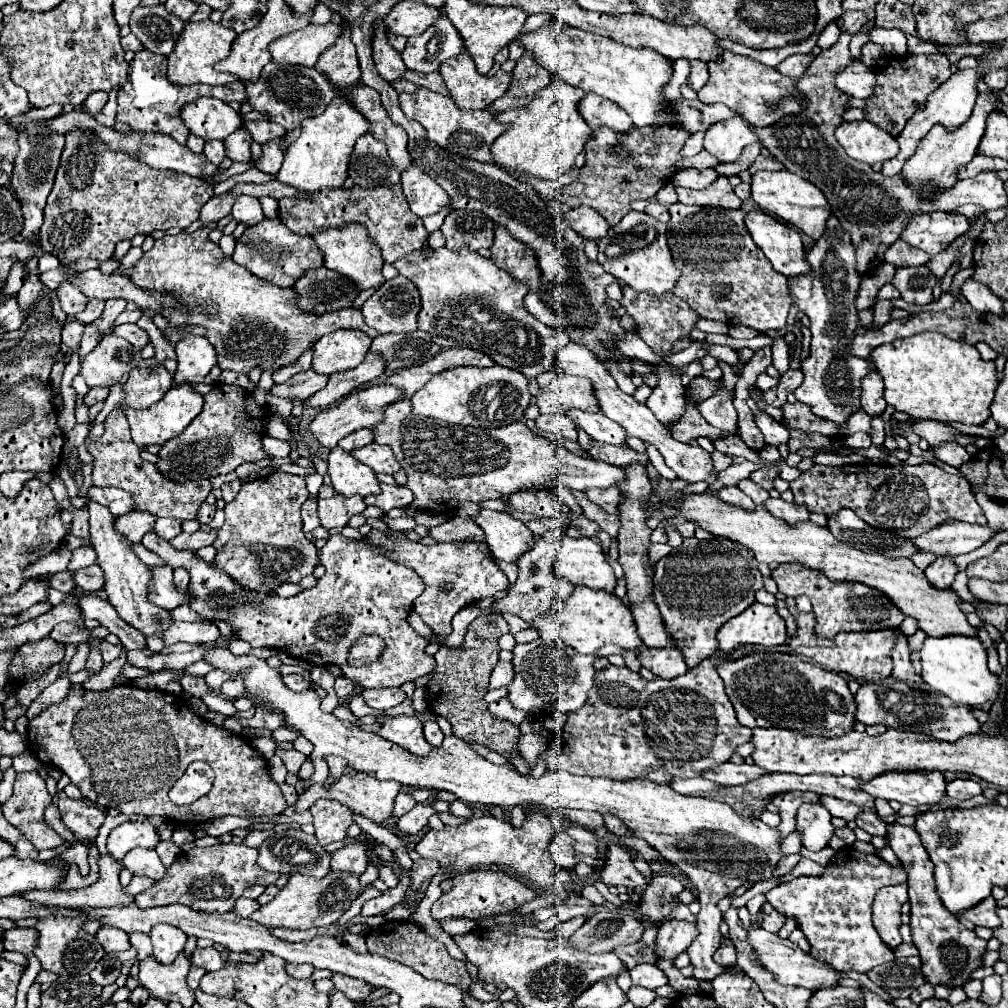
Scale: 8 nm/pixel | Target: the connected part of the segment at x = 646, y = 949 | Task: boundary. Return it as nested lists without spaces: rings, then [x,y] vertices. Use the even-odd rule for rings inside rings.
[[[635,942],[631,946],[623,946],[623,948],[615,948],[615,954],[623,960],[623,964],[631,970],[639,964],[645,964],[645,962],[651,962],[655,960],[655,956],[651,956],[651,948],[653,946],[643,946],[641,942]]]

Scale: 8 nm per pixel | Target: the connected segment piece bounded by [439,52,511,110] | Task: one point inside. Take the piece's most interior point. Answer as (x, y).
(469, 90)

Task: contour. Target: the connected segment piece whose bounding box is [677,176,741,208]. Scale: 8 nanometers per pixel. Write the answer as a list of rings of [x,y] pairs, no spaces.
[[[727,178],[715,180],[709,188],[691,190],[691,188],[677,188],[679,202],[683,204],[697,204],[697,206],[721,206],[721,208],[741,208],[741,198],[733,192],[733,186]]]

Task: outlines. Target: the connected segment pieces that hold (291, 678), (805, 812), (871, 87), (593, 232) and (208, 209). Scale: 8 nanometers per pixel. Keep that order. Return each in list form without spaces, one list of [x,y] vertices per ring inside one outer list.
[[[299,674],[283,676],[283,682],[285,682],[287,688],[291,688],[291,690],[295,690],[295,692],[301,692],[301,690],[307,690],[307,688],[309,688],[309,682],[307,682],[303,676],[299,676]]]
[[[801,804],[797,810],[797,830],[803,834],[807,850],[821,850],[833,836],[831,814],[821,804]]]
[[[851,62],[845,70],[839,72],[835,78],[837,88],[847,92],[853,98],[871,98],[877,88],[877,78],[875,70],[865,66],[863,62]]]
[[[579,206],[579,208],[573,208],[565,214],[565,220],[569,222],[569,226],[581,236],[581,238],[593,238],[593,240],[599,240],[607,234],[609,226],[607,222],[603,220],[603,216],[599,212],[595,212],[593,208],[587,208],[587,206]]]
[[[221,194],[221,196],[211,198],[207,204],[203,204],[201,214],[199,214],[199,222],[203,224],[203,228],[207,228],[211,222],[219,222],[221,218],[229,216],[233,202],[235,200],[229,194]]]

